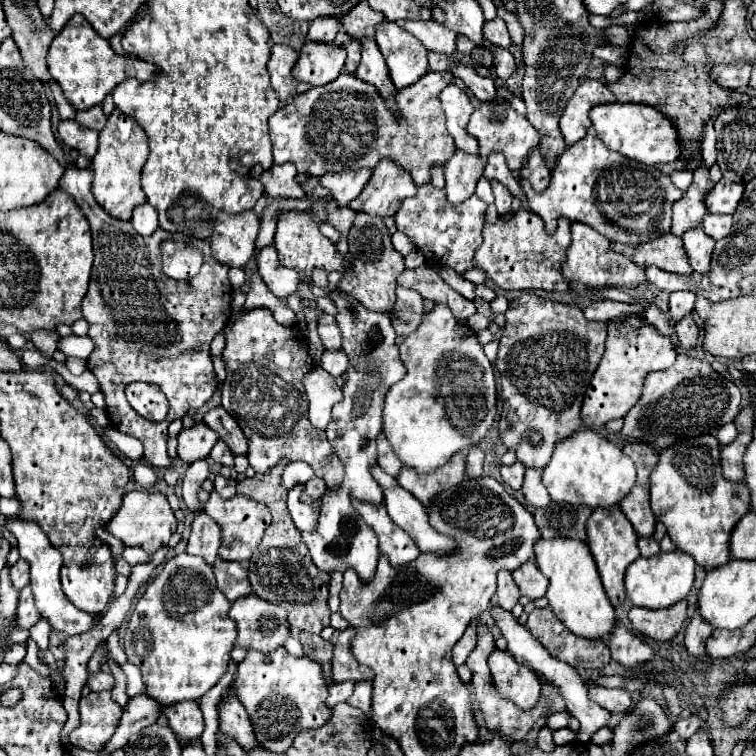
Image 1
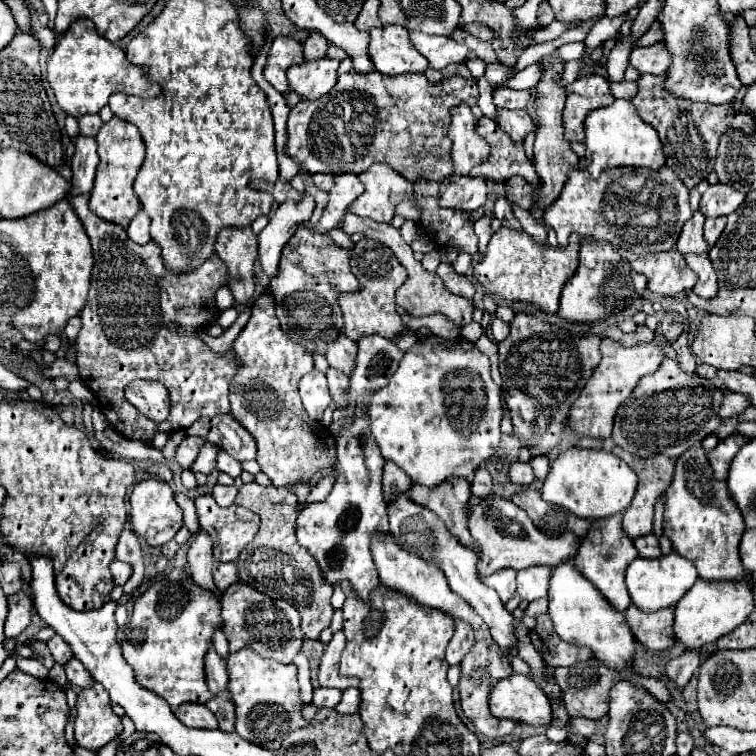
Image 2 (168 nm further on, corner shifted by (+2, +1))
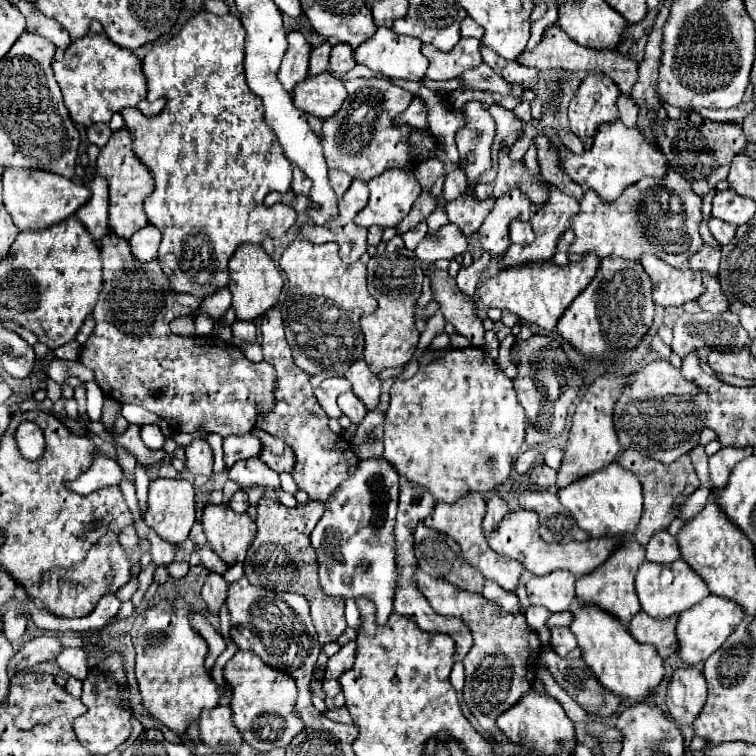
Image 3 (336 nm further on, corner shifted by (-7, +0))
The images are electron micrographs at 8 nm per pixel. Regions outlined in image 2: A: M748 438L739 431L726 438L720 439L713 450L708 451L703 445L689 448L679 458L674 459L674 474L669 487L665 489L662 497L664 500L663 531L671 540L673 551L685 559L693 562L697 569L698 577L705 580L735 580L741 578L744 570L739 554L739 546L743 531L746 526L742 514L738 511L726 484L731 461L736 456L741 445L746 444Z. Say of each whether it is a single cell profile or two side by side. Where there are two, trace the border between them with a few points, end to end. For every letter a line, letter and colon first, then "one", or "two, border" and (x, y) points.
A: two, border (708, 451), (706, 455), (713, 475), (717, 479), (725, 481)

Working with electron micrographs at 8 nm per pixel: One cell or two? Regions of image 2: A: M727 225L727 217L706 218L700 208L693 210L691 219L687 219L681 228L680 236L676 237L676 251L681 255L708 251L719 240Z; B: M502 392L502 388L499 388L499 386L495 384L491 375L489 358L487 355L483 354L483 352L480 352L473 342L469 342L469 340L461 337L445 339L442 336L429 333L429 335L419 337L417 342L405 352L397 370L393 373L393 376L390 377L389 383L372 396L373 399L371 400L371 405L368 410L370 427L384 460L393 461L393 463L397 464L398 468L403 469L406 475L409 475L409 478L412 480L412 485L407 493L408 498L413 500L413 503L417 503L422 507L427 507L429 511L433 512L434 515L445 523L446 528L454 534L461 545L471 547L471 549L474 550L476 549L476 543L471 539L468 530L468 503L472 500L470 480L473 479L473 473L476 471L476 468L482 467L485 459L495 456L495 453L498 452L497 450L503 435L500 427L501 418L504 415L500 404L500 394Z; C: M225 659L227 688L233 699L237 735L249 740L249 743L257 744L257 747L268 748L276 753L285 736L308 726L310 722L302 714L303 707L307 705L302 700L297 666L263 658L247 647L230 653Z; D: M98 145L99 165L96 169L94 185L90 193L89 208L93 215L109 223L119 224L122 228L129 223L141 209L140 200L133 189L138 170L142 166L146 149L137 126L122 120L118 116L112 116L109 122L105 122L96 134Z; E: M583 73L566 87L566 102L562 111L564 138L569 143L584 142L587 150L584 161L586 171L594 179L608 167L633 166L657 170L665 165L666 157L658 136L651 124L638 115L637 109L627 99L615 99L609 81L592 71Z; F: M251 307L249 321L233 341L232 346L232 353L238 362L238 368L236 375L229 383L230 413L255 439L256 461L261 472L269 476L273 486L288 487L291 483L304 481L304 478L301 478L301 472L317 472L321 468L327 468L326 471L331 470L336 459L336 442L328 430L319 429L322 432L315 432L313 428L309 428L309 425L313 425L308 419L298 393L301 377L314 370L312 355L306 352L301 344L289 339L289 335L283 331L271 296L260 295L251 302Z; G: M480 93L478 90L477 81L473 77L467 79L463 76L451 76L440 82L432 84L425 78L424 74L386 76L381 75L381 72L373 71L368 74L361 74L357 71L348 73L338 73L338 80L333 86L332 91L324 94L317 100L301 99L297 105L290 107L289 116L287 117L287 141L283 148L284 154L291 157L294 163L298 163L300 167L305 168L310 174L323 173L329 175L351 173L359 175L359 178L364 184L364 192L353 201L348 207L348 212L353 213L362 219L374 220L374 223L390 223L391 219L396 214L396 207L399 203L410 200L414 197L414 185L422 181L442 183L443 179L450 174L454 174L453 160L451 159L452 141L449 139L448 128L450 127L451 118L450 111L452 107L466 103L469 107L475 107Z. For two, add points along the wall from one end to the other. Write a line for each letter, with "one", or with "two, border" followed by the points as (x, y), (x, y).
A: two, border (706, 218), (703, 222), (703, 236), (709, 247)
B: two, border (469, 481), (462, 476), (454, 475), (431, 487), (421, 483), (412, 483)
C: one
D: one
E: two, border (616, 99), (608, 106), (593, 109), (585, 117), (583, 122), (584, 141)
F: one
G: two, border (360, 175), (374, 162), (383, 162), (394, 171), (403, 175), (413, 185)

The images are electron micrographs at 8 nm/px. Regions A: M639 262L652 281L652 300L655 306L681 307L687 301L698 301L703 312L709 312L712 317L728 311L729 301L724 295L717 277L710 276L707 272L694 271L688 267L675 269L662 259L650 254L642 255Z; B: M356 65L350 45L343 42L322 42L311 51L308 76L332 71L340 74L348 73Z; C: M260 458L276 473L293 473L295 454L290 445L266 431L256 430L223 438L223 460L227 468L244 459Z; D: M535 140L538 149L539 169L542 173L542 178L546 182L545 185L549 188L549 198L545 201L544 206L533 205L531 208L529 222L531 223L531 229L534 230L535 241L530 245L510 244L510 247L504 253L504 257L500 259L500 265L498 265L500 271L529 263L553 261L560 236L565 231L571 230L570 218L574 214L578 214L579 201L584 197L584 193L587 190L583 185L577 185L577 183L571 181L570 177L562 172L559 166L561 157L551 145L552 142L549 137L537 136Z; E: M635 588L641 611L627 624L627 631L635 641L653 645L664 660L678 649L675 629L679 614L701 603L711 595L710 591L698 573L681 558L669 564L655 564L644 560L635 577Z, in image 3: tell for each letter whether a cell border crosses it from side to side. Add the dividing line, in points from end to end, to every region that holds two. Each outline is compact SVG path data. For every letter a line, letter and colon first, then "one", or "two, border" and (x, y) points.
A: two, border (701, 272), (700, 275), (704, 289), (697, 297), (697, 300)
B: two, border (332, 43), (328, 58), (329, 71)
C: two, border (255, 431), (254, 433), (261, 442), (259, 457)
D: two, border (548, 187), (550, 185), (555, 186), (578, 202)
E: two, border (641, 610), (659, 619), (673, 615), (677, 616)

